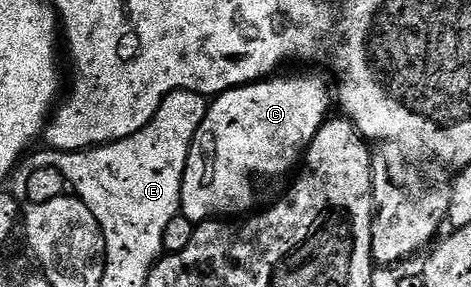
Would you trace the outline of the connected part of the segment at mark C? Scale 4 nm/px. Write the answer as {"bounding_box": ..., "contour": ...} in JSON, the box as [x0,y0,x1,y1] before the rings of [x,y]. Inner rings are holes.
{"bounding_box":[180,74,332,224],"contour":[[[318,74],[278,77],[282,76],[251,82],[249,86],[235,86],[234,89],[217,95],[207,105],[204,120],[188,152],[188,164],[182,181],[180,214],[188,220],[197,224],[222,220],[227,216],[249,215],[259,205],[258,198],[264,197],[273,188],[274,181],[284,177],[290,169],[293,171],[303,161],[310,141],[316,136],[316,132],[320,132],[331,113],[332,90],[331,87],[330,90],[326,87],[325,80]]]}

